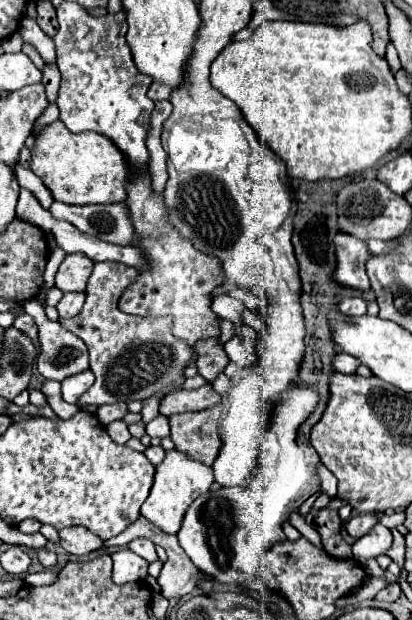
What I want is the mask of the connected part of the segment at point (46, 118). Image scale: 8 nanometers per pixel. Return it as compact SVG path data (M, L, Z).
M49 104L47 106L47 110L39 116L39 120L37 120L37 124L35 124L35 134L43 128L43 126L47 126L47 124L51 124L53 120L57 120L59 118L59 110L57 110L57 104Z

